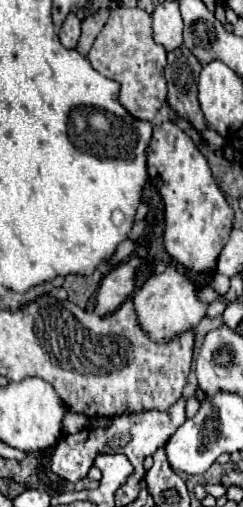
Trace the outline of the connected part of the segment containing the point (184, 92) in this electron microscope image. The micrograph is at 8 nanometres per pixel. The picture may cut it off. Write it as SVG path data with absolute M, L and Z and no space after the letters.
M180 46L168 52L168 64L166 64L168 104L182 118L186 118L198 132L204 132L206 120L202 116L200 104L196 98L198 74L200 74L200 62L186 46Z

